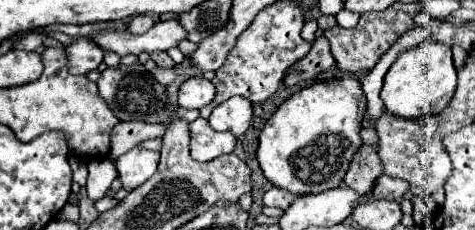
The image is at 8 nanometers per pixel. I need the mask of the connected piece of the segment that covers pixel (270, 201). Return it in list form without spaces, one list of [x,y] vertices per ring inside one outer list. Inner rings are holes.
[[[272,187],[270,191],[264,193],[264,205],[270,207],[280,207],[282,211],[286,211],[290,207],[290,203],[294,201],[294,195],[282,187]]]

